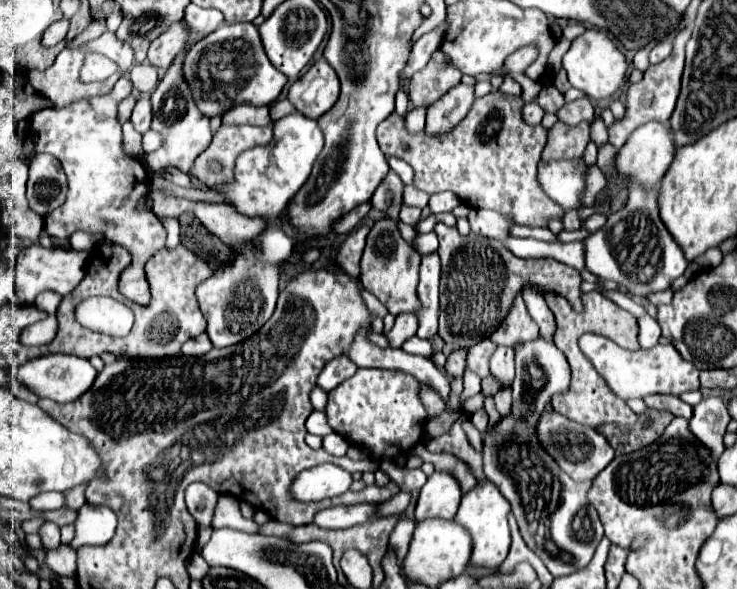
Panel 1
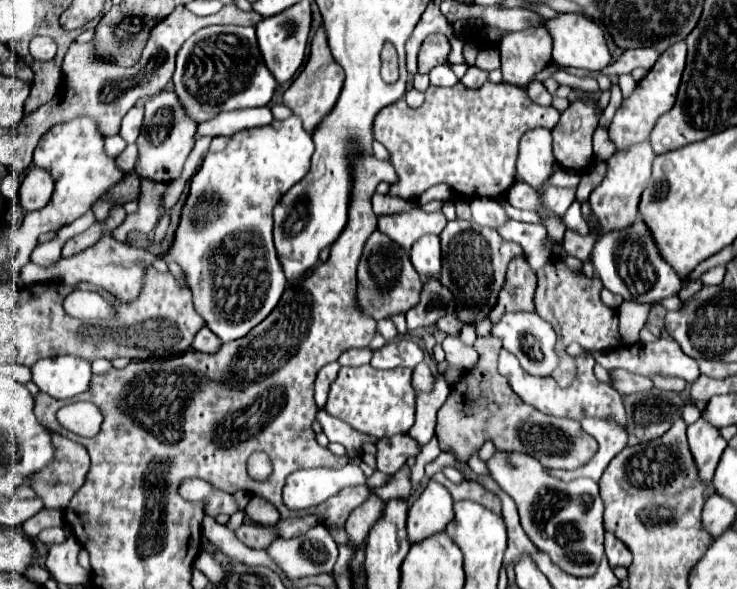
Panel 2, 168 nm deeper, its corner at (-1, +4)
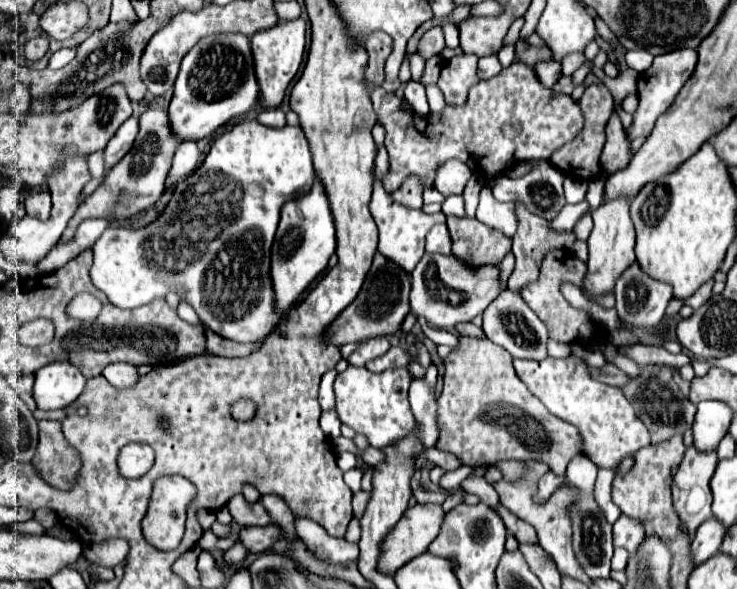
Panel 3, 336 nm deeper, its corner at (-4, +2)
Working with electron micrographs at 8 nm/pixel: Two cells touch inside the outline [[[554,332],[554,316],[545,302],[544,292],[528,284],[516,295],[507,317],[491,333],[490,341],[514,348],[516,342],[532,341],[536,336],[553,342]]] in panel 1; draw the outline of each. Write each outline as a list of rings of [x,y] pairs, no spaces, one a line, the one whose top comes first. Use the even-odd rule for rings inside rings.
[[[528,284],[522,290],[522,296],[528,313],[539,326],[540,336],[547,338],[547,341],[553,342],[555,332],[554,316],[552,316],[552,311],[545,302],[544,292],[538,289],[537,286]]]
[[[519,292],[507,312],[507,317],[495,332],[491,333],[490,341],[495,342],[497,346],[514,348],[516,342],[532,341],[536,336],[540,336],[539,331],[539,326],[528,313],[522,292]]]

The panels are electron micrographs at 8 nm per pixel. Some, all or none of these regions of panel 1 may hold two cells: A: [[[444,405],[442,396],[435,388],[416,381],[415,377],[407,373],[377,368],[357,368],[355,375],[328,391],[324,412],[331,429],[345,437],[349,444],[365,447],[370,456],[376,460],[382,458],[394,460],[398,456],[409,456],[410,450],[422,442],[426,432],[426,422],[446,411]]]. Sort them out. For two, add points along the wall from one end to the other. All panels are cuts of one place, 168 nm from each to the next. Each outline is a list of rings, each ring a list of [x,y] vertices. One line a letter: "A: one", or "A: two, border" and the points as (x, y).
A: two, border (420, 383), (417, 395), (426, 411), (426, 418), (428, 420)

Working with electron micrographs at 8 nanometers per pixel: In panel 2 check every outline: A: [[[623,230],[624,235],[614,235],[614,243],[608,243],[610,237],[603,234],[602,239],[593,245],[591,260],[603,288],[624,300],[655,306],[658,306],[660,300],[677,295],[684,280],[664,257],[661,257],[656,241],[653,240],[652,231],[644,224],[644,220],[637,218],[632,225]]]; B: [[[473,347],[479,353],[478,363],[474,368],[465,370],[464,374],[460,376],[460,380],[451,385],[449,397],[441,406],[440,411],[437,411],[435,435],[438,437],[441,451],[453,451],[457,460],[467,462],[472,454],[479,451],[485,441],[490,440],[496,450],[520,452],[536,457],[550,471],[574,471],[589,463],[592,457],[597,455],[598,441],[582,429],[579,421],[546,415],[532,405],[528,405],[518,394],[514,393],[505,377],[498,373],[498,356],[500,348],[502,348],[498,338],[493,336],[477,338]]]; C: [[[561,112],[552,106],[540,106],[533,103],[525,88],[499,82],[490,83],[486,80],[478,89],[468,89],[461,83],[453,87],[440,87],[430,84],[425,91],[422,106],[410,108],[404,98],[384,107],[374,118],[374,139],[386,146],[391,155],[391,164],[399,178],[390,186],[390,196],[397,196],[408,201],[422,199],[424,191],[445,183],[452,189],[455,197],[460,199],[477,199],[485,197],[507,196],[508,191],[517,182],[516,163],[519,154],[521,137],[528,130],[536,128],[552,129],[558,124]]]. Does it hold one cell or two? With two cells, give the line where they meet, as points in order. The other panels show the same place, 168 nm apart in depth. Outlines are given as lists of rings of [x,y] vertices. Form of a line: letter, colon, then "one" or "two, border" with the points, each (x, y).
A: one
B: one
C: one

